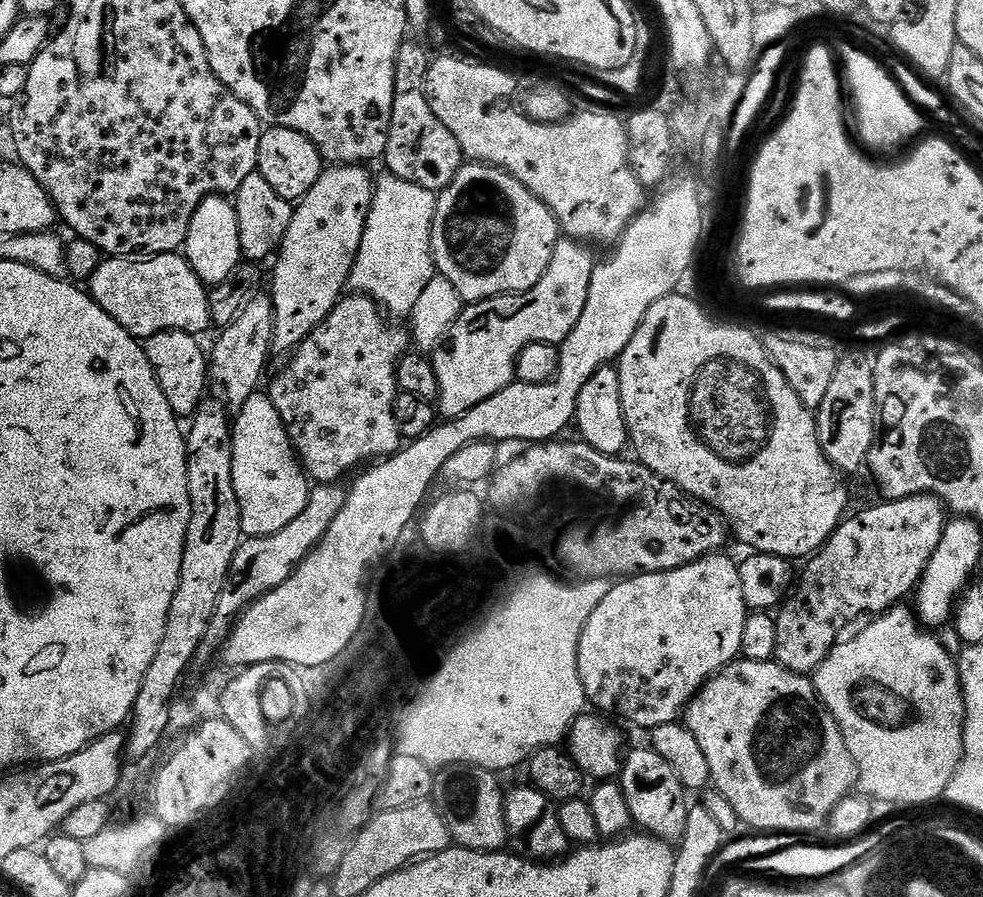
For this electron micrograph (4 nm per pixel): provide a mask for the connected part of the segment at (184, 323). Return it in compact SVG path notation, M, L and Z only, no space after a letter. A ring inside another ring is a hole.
M163 252L143 258L110 256L101 259L98 270L94 270L86 282L86 288L118 326L141 342L163 332L201 334L213 327L209 289L188 265L188 257L180 252Z

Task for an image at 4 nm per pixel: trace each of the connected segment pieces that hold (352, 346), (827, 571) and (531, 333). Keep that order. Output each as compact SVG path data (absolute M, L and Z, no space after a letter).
M351 295L340 299L331 314L287 357L288 365L277 374L270 389L292 447L305 473L316 484L335 485L351 468L379 461L402 447L392 407L398 395L396 363L409 351L409 333L388 324L392 323L389 317L371 296Z
M911 496L905 500L884 500L879 503L857 516L849 515L836 527L819 552L803 565L804 573L801 576L799 573L794 591L783 601L776 616L778 646L774 659L786 670L803 676L815 673L816 667L830 655L841 637L853 627L851 624L855 620L875 618L907 601L904 599L907 596L909 599L915 593L920 575L926 570L934 550L938 550L938 542L942 542L944 537L946 509L934 496Z
M562 238L554 246L554 254L550 258L550 266L546 266L546 274L530 290L516 292L513 296L495 296L489 300L478 300L469 303L454 322L454 326L444 337L439 348L431 353L434 374L438 380L438 412L441 417L455 418L466 414L478 402L486 402L486 398L494 398L498 390L516 380L516 359L531 344L563 344L564 340L578 326L578 318L582 318L582 310L586 310L586 294L590 294L590 278L597 261L587 252L581 241Z

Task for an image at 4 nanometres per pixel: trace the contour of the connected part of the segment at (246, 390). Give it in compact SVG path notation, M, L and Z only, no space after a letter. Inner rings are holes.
M253 295L242 314L222 329L216 345L210 348L211 387L220 391L219 399L232 410L238 410L251 396L257 395L259 388L256 387L268 366L268 356L273 355L274 306L271 295L260 295Z

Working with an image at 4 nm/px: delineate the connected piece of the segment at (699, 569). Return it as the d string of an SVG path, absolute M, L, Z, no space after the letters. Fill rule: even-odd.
M709 554L703 556L701 560L690 562L678 570L666 570L665 572L642 572L631 578L621 579L613 583L610 594L602 598L598 610L590 614L590 622L582 630L582 638L578 646L578 674L582 678L582 686L585 694L588 695L588 704L593 709L601 713L609 714L613 712L616 716L621 716L624 720L629 720L632 724L637 724L640 728L651 730L658 726L677 723L684 715L684 709L696 697L701 686L710 679L711 676L717 676L726 665L740 656L740 647L742 646L742 626L746 626L746 618L750 611L748 604L744 601L742 594L742 578L737 561L731 560L728 556L721 554Z

